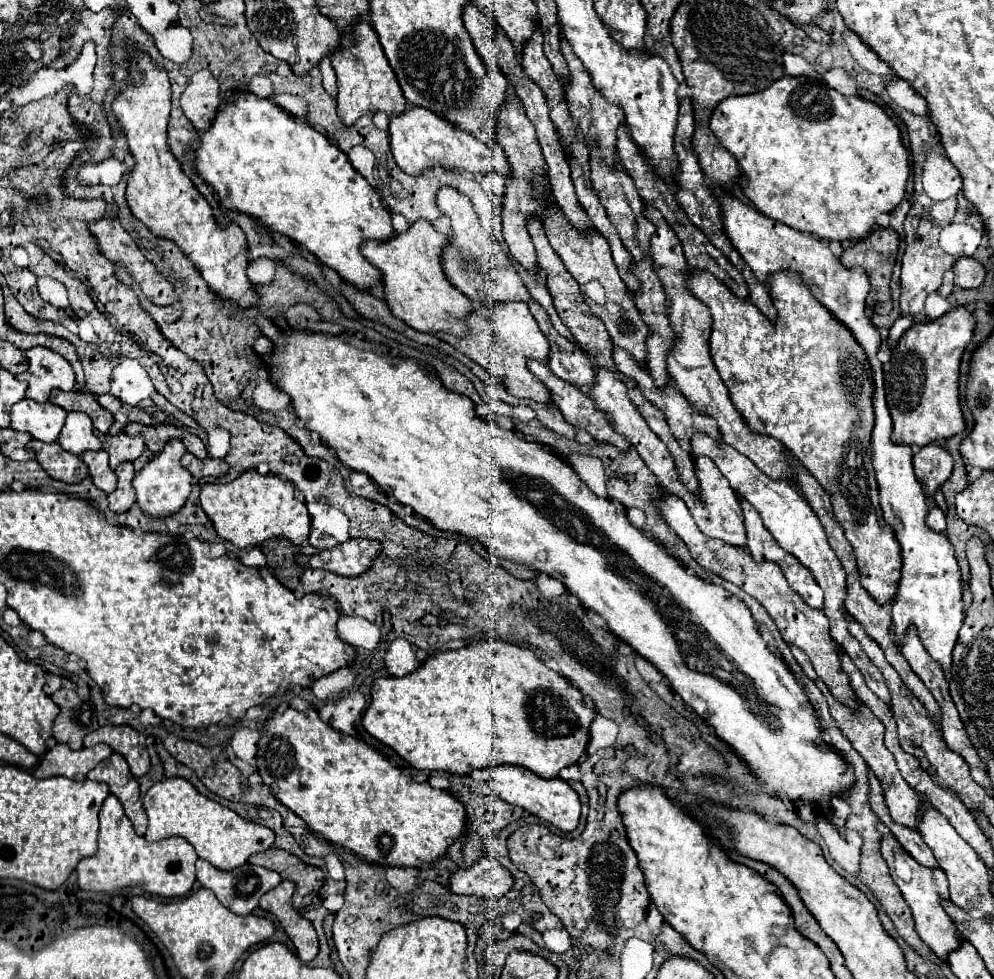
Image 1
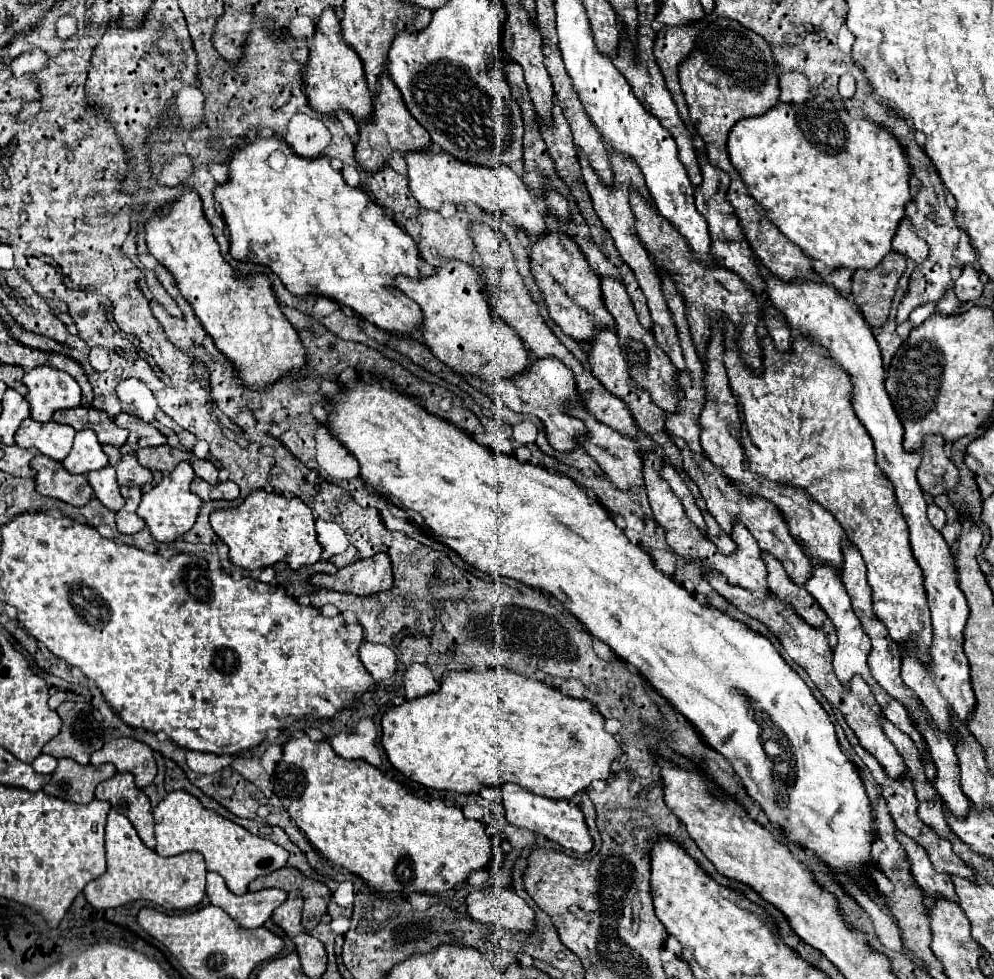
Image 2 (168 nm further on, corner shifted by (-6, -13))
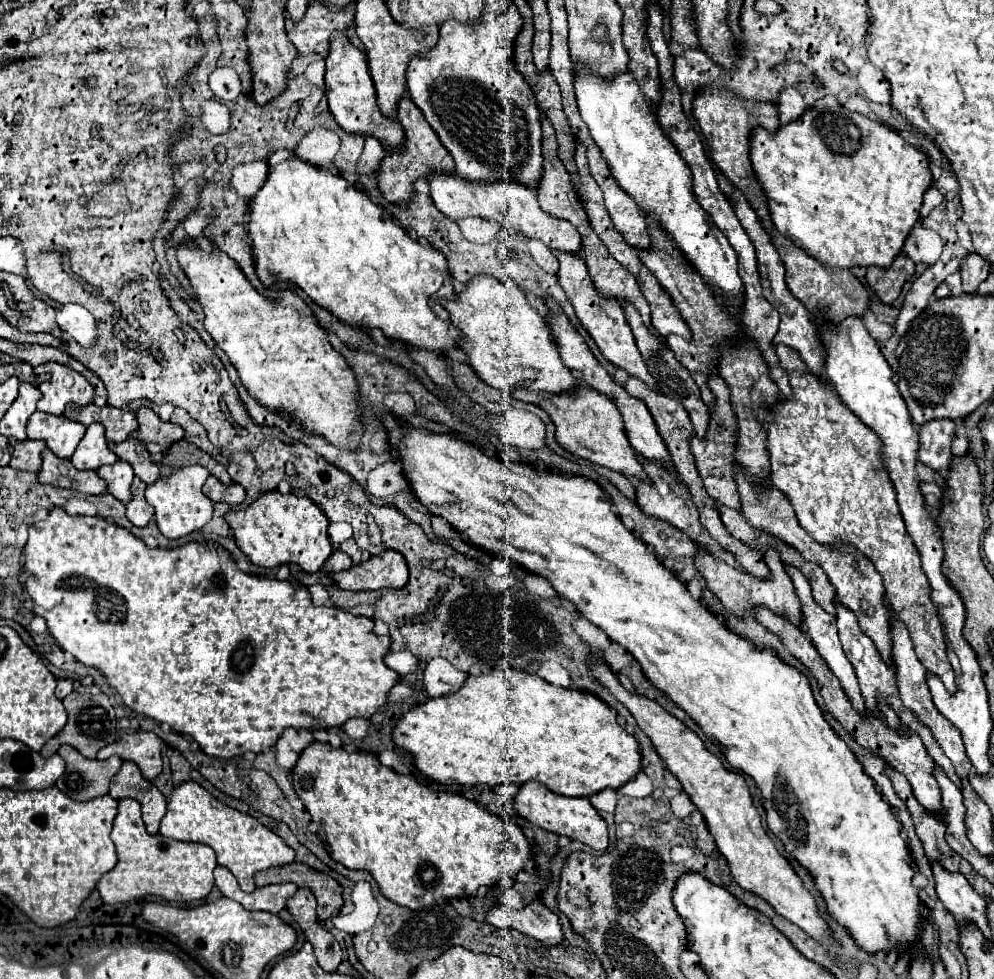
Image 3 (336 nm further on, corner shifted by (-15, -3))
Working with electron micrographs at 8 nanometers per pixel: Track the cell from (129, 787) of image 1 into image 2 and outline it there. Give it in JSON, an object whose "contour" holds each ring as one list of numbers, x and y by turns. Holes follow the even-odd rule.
{"contour":[[114,774,106,782,96,786,96,798,108,800,114,810,122,812,136,828,140,840,154,848,154,820,152,820,152,806,148,796,136,788,132,774]]}

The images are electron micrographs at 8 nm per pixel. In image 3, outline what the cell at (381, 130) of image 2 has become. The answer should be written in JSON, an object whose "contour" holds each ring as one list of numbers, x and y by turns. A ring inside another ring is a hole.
{"contour":[[407,96,401,98,401,102,399,102,397,120,405,130,405,148,401,148,399,152,387,150,387,156,381,162,381,168,377,172,377,182,379,182,381,194,387,202,407,204,407,200,411,200,411,196,415,194,413,184,419,178,427,178,427,172,453,174,455,164,451,154,443,148,443,144,435,136,435,132,431,132,431,126,427,124,427,120,423,120,423,114,419,112,419,108,415,108,415,104]]}

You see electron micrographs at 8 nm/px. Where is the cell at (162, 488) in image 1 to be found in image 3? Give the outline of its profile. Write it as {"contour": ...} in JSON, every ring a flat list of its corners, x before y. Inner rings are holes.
{"contour":[[195,464,195,466,179,468,171,476,159,478,155,484,147,486,145,498,155,508,155,522,165,538,171,538,171,540,183,538,195,530,201,530,211,520,213,502,201,490,207,476,209,476,209,472,203,466]]}

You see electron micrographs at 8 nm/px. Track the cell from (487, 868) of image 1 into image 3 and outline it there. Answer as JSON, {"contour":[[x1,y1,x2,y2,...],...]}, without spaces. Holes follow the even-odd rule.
{"contour":[[539,900,527,904,519,912,513,912,501,904,495,904,493,910,487,914,487,922,493,924,495,928,509,928,509,930,527,934,545,946,563,944,563,930,557,914,553,914]]}

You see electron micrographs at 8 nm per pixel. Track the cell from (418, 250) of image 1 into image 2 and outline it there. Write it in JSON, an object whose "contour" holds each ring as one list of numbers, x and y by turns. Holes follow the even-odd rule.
{"contour":[[444,260,432,276,420,276,418,280,396,276,394,286,422,308,424,320,420,324,420,334,424,344,454,372,470,372,484,380,498,382,526,368,528,348,514,328,490,310,492,306,484,294,484,282,474,266,460,260]]}

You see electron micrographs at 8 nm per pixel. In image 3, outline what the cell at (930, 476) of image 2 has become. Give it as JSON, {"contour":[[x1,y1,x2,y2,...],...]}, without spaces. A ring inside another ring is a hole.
{"contour":[[929,420,919,426,919,460,939,474,951,466,951,442,955,438,953,420]]}

